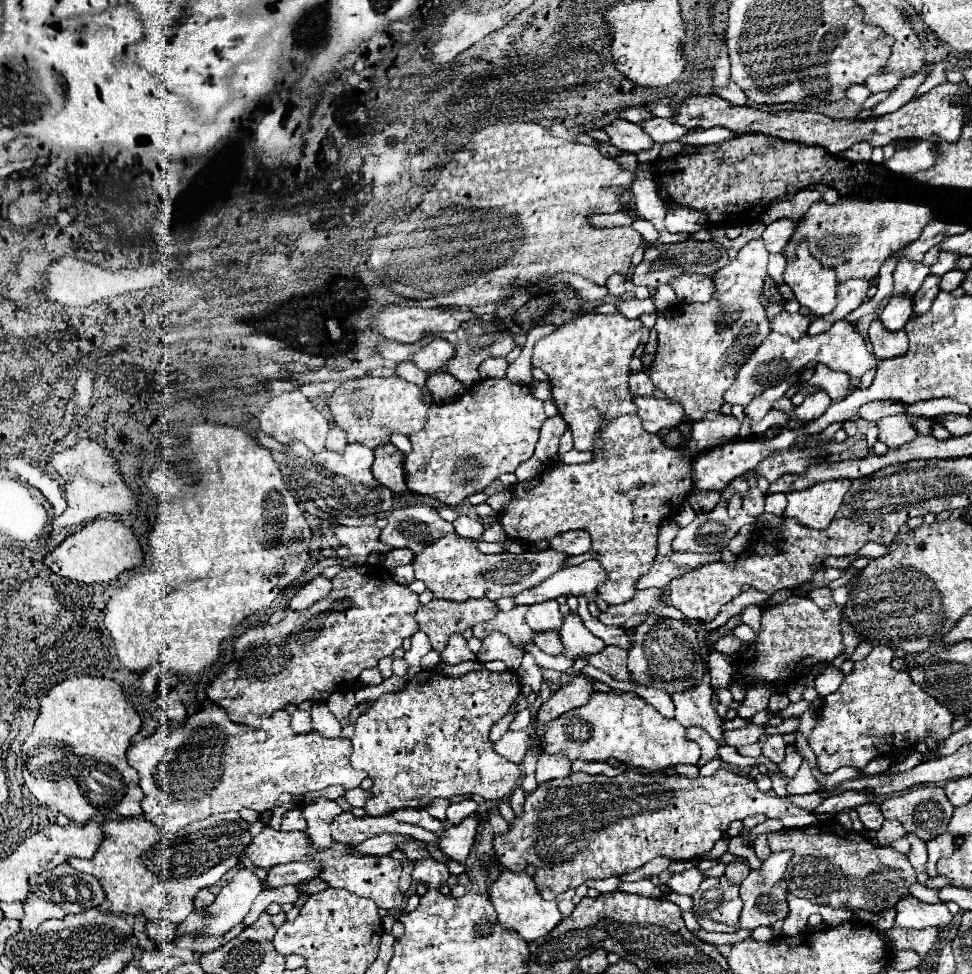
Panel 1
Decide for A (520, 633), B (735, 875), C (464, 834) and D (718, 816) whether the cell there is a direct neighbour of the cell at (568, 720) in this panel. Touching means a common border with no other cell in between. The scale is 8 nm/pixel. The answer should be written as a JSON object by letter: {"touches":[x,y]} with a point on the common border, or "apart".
{"A":"apart","B":"apart","C":"apart","D":{"touches":[644,770]}}

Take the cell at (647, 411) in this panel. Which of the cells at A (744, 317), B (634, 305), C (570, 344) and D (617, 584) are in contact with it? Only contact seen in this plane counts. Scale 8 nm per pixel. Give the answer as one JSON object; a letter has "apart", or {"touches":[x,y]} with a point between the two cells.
{"A":{"touches":[679,404]},"B":"apart","C":{"touches":[635,404]},"D":{"touches":[643,427]}}

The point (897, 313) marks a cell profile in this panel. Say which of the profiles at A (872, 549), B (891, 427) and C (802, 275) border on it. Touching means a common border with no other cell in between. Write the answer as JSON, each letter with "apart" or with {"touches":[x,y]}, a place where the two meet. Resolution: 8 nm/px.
{"A":"apart","B":"apart","C":"apart"}

